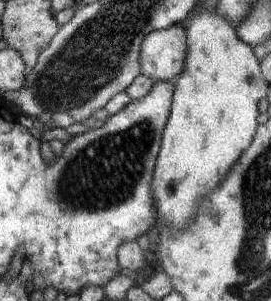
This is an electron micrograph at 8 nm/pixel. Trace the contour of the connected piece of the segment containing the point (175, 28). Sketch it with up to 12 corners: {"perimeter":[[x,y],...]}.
{"perimeter":[[186,27],[150,32],[141,73],[174,81],[185,68]]}

